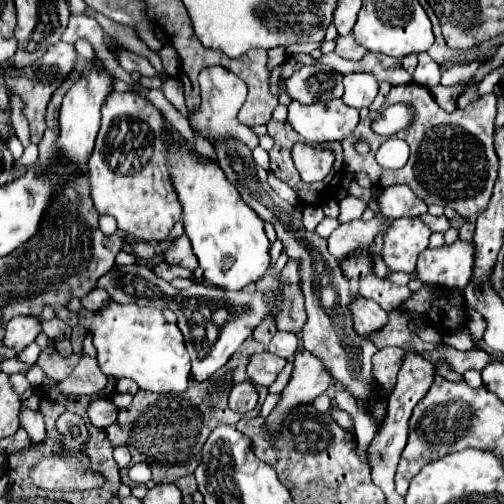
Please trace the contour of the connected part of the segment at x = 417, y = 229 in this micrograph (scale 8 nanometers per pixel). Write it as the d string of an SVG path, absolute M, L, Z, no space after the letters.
M397 218L383 232L383 260L393 272L415 272L417 256L429 246L431 230L421 218Z

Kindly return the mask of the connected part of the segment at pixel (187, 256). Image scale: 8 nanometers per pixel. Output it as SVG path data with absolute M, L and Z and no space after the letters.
M183 234L177 240L173 240L173 244L163 252L163 260L167 264L177 264L177 266L185 266L189 270L195 270L197 264L197 256L191 250L189 238Z

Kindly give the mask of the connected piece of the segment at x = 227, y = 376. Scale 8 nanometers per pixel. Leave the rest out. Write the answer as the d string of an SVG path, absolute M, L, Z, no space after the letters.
M253 338L245 340L241 348L233 354L233 358L229 358L229 362L223 368L219 368L219 372L213 374L209 380L205 382L189 380L189 388L179 396L181 400L177 400L177 396L173 396L171 400L161 400L161 394L139 390L131 406L119 410L117 420L107 428L113 448L125 444L125 430L129 430L127 448L133 456L131 464L137 464L137 462L149 464L153 472L153 484L167 482L167 484L175 484L183 494L193 494L197 490L193 472L197 464L201 462L201 448L205 440L209 438L211 430L219 424L235 425L243 417L253 418L259 415L261 406L268 395L267 387L260 385L256 387L259 395L258 403L254 410L245 414L231 410L227 406L227 398L235 384L247 380L245 360L253 352L265 352L265 350L267 348L255 342Z

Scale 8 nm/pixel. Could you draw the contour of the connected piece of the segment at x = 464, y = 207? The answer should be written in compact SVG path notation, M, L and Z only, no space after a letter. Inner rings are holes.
M409 82L403 86L393 86L389 96L385 98L383 106L377 112L371 112L367 118L361 118L357 128L343 140L343 156L345 156L345 170L351 174L357 172L367 172L373 186L385 188L389 184L405 184L409 186L417 198L421 198L425 204L437 204L437 206L451 206L459 216L471 218L479 212L483 212L489 204L493 184L497 180L497 154L493 146L493 120L497 114L497 96L495 94L485 94L473 108L467 108L465 112L455 110L455 112L445 112L437 106L433 100L429 88ZM391 104L405 104L415 110L413 132L399 130L391 138L401 138L409 144L411 156L405 168L401 170L383 170L377 166L375 160L375 150L389 140L389 136L379 136L371 130L371 120L385 110ZM363 138L369 142L371 152L367 156L359 156L355 152L355 142ZM351 160L351 162L349 162ZM351 164L351 168L349 168Z

